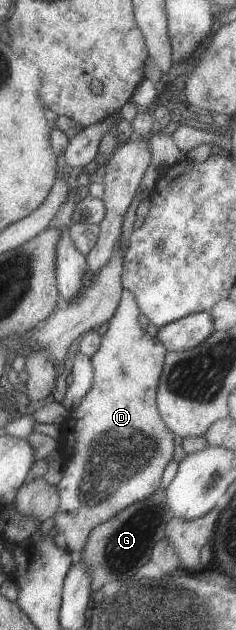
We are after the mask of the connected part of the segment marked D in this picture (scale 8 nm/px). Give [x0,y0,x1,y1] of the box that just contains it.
[55,290,175,551]

